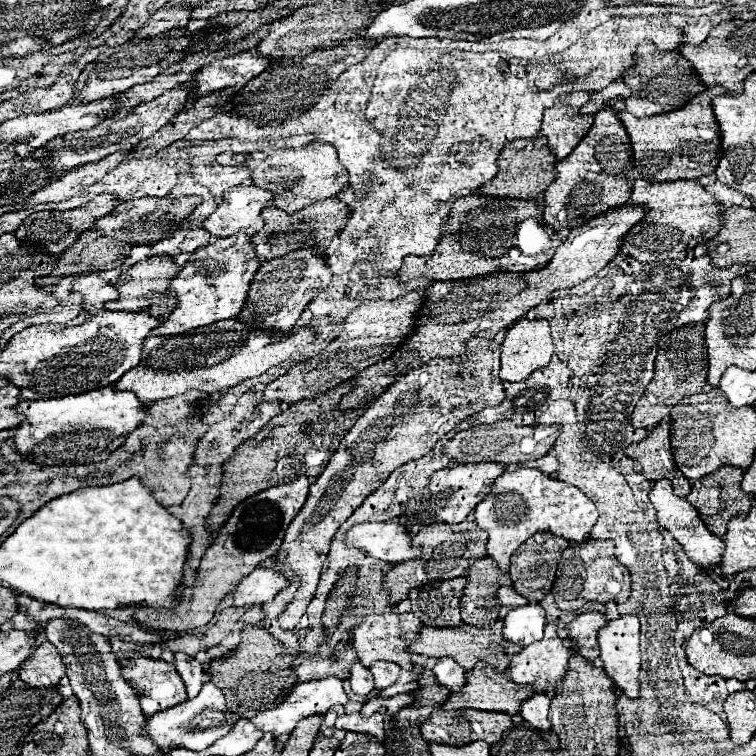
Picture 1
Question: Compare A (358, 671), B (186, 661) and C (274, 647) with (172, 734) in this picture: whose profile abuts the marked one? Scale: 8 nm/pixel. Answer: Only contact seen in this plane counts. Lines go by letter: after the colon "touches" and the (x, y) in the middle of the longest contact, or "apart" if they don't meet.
A: apart
B: touches (197, 693)
C: touches (225, 697)

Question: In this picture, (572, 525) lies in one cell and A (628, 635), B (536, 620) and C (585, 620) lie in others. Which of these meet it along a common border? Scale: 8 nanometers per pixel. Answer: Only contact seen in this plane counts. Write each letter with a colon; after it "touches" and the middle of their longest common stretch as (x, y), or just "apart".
A: apart
B: apart
C: apart

